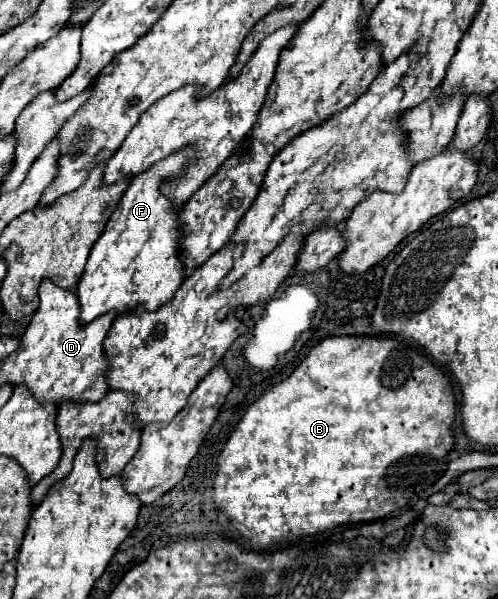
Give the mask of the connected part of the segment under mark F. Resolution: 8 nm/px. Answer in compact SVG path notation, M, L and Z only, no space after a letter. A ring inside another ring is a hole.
M191 144L155 162L147 172L131 180L115 212L107 220L105 232L93 244L85 276L81 276L77 284L83 322L91 322L111 310L123 314L137 304L155 310L171 300L179 284L183 284L185 264L181 260L181 242L185 240L185 232L179 222L181 210L161 192L161 186L181 178L193 160L197 160L197 148Z

